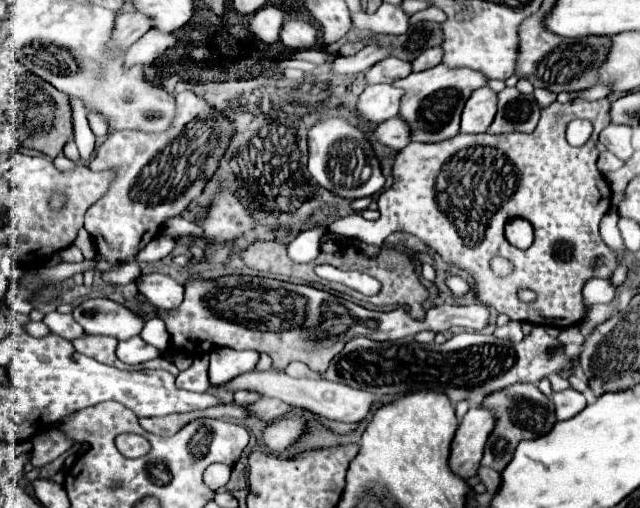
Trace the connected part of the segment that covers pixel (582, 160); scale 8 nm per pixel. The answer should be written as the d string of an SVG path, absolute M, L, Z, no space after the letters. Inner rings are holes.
M576 97L568 103L554 101L552 105L544 107L540 123L532 133L458 133L452 139L438 143L410 143L396 155L392 167L394 185L378 195L380 217L376 221L366 221L362 217L356 219L354 213L350 213L346 217L336 219L328 227L328 231L376 247L381 247L382 241L394 231L410 231L412 235L418 235L422 241L426 241L432 249L436 249L448 265L458 265L468 275L472 275L474 291L478 295L478 301L482 301L484 305L498 309L514 321L526 321L534 325L554 321L550 325L558 329L576 325L586 315L586 307L582 301L582 287L586 285L586 281L594 277L610 279L618 265L616 253L602 241L598 233L600 219L606 215L612 197L612 191L604 175L600 175L596 167L596 141L606 125L610 125L610 99L604 97L598 101L586 101ZM572 119L588 119L594 125L590 141L582 147L572 147L566 141L566 127ZM514 217L522 217L530 221L534 227L536 237L532 247L526 251L520 251L518 247L510 245L504 237L504 223L506 219ZM500 255L514 265L514 271L506 277L498 277L490 269L490 259ZM522 287L536 291L538 299L532 303L522 303L516 297L518 289Z

